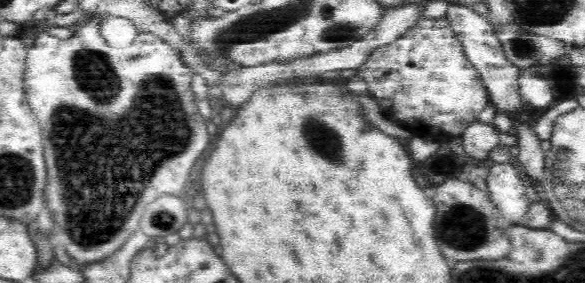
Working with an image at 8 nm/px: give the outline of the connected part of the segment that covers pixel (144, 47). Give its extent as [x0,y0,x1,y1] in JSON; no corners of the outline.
[23,16,209,267]

